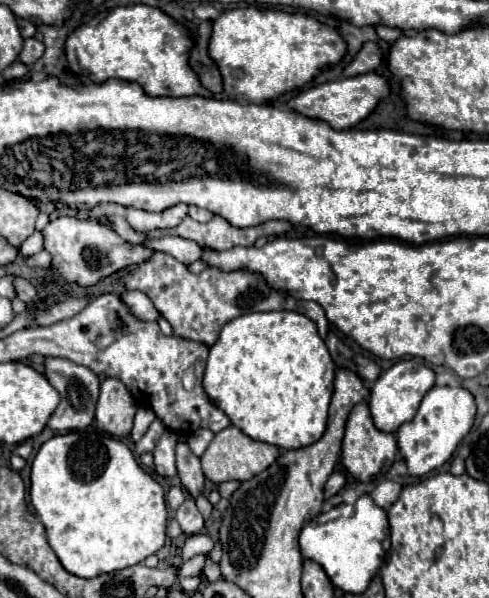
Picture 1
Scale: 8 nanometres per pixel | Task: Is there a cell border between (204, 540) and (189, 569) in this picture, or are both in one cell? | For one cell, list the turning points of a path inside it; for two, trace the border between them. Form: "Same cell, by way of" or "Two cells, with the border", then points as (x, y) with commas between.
Two cells, with the border (183, 562), (189, 561), (190, 559), (192, 559), (192, 557), (197, 557), (200, 555), (206, 556)

